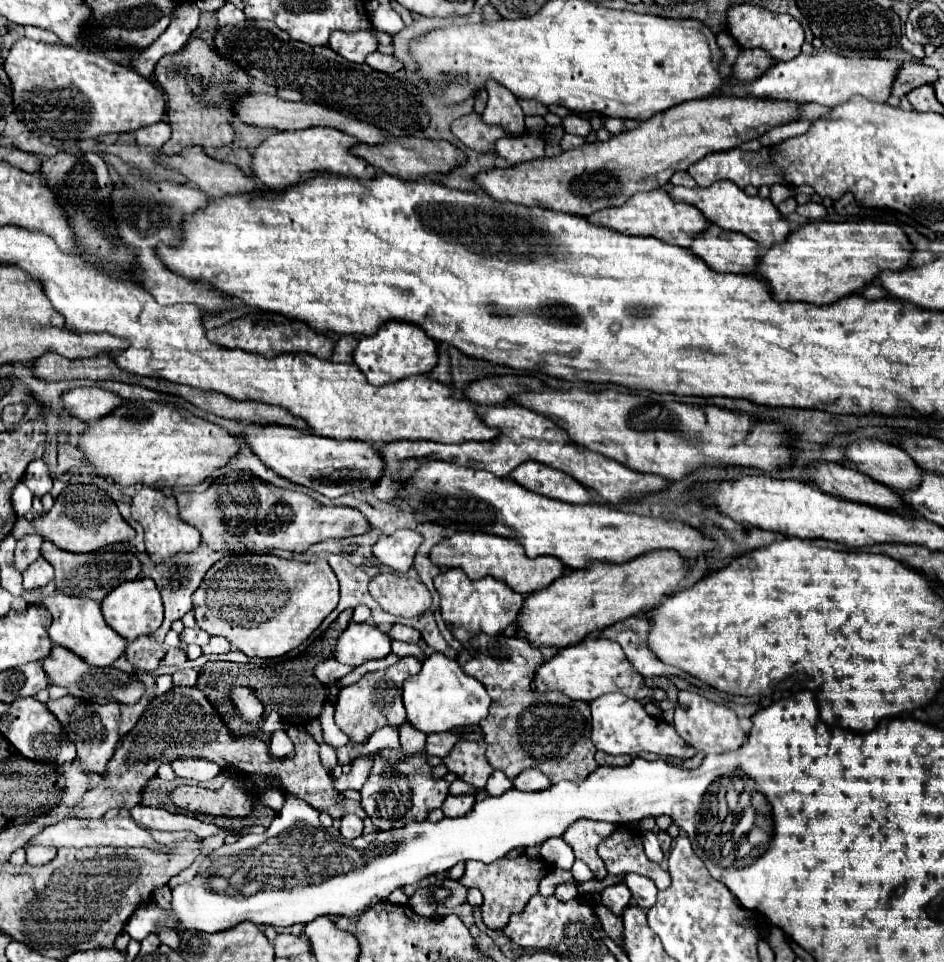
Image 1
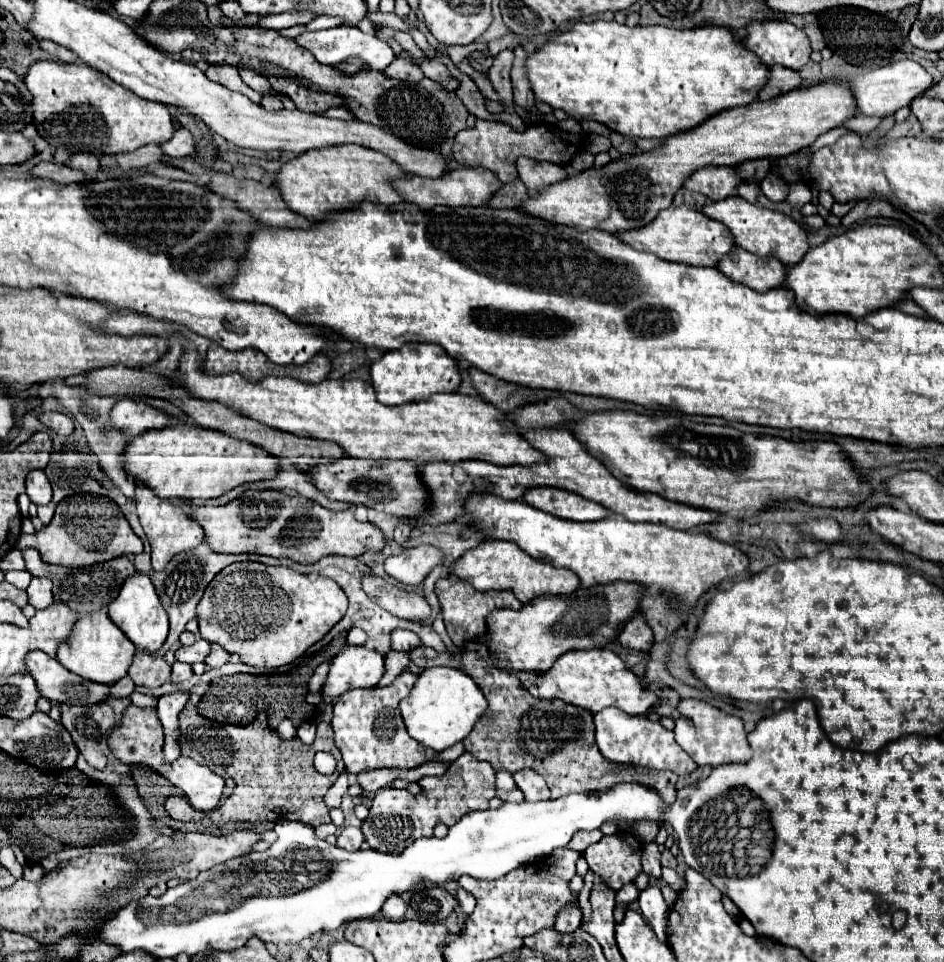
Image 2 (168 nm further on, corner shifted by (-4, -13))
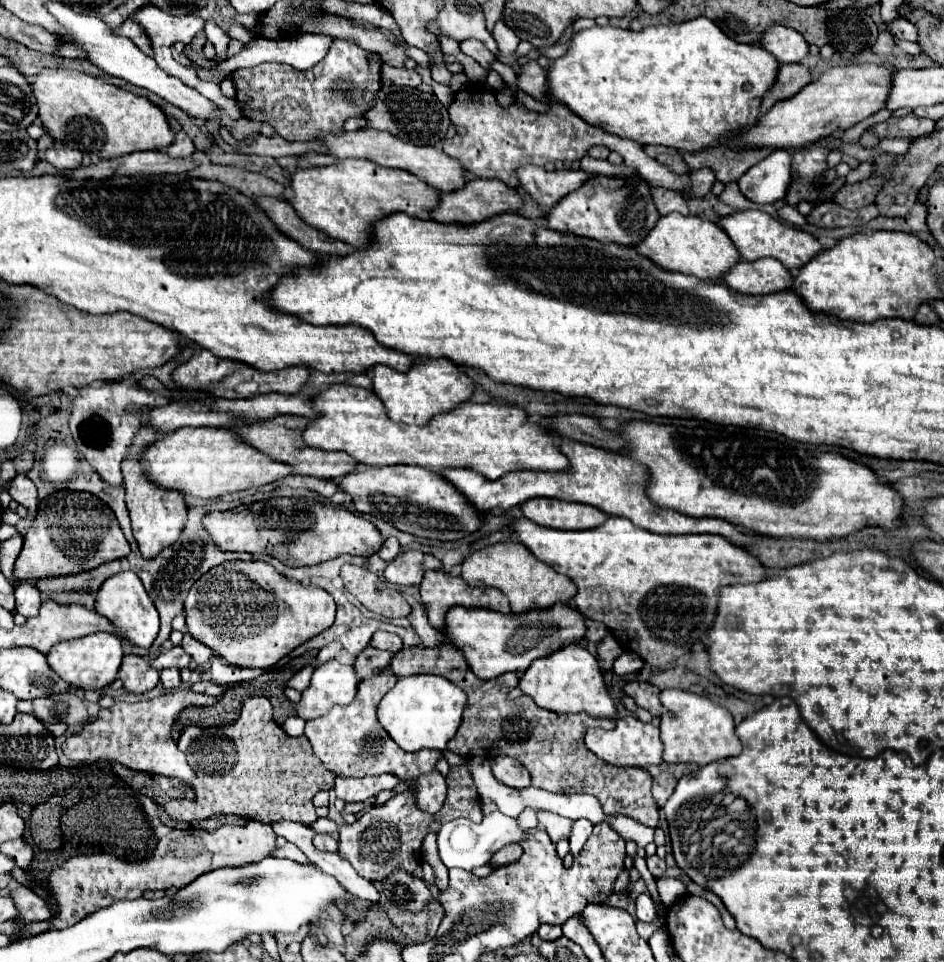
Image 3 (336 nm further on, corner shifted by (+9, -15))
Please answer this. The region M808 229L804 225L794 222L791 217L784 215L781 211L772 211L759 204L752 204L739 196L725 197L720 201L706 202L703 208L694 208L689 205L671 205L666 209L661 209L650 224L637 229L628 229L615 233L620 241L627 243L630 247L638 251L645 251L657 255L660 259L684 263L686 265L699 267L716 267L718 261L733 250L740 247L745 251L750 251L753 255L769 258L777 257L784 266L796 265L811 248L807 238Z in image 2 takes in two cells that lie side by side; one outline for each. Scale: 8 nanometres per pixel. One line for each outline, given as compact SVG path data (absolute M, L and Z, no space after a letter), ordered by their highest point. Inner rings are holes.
M732 196L720 201L708 201L701 211L709 219L719 221L728 227L734 236L736 247L763 258L777 257L785 267L799 263L808 252L808 248L811 248L807 238L808 229L804 225L794 222L791 217L784 215L781 211L772 211L759 204L752 204L742 197Z
M671 205L661 209L650 224L615 233L620 241L638 251L657 255L660 259L699 267L716 267L718 261L735 248L734 236L726 225L709 219L699 208Z

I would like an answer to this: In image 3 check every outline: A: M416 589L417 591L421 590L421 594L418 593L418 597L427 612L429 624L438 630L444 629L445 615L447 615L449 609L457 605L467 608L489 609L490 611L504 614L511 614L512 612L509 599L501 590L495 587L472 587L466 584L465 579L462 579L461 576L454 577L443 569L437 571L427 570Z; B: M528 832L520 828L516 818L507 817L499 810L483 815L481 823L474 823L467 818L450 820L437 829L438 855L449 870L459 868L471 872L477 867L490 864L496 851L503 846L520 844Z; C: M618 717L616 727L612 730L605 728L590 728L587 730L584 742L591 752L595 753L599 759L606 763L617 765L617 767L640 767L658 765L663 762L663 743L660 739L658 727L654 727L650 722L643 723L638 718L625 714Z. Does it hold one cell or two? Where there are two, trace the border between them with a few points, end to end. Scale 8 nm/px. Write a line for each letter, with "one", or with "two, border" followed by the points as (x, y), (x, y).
A: one
B: one
C: one

